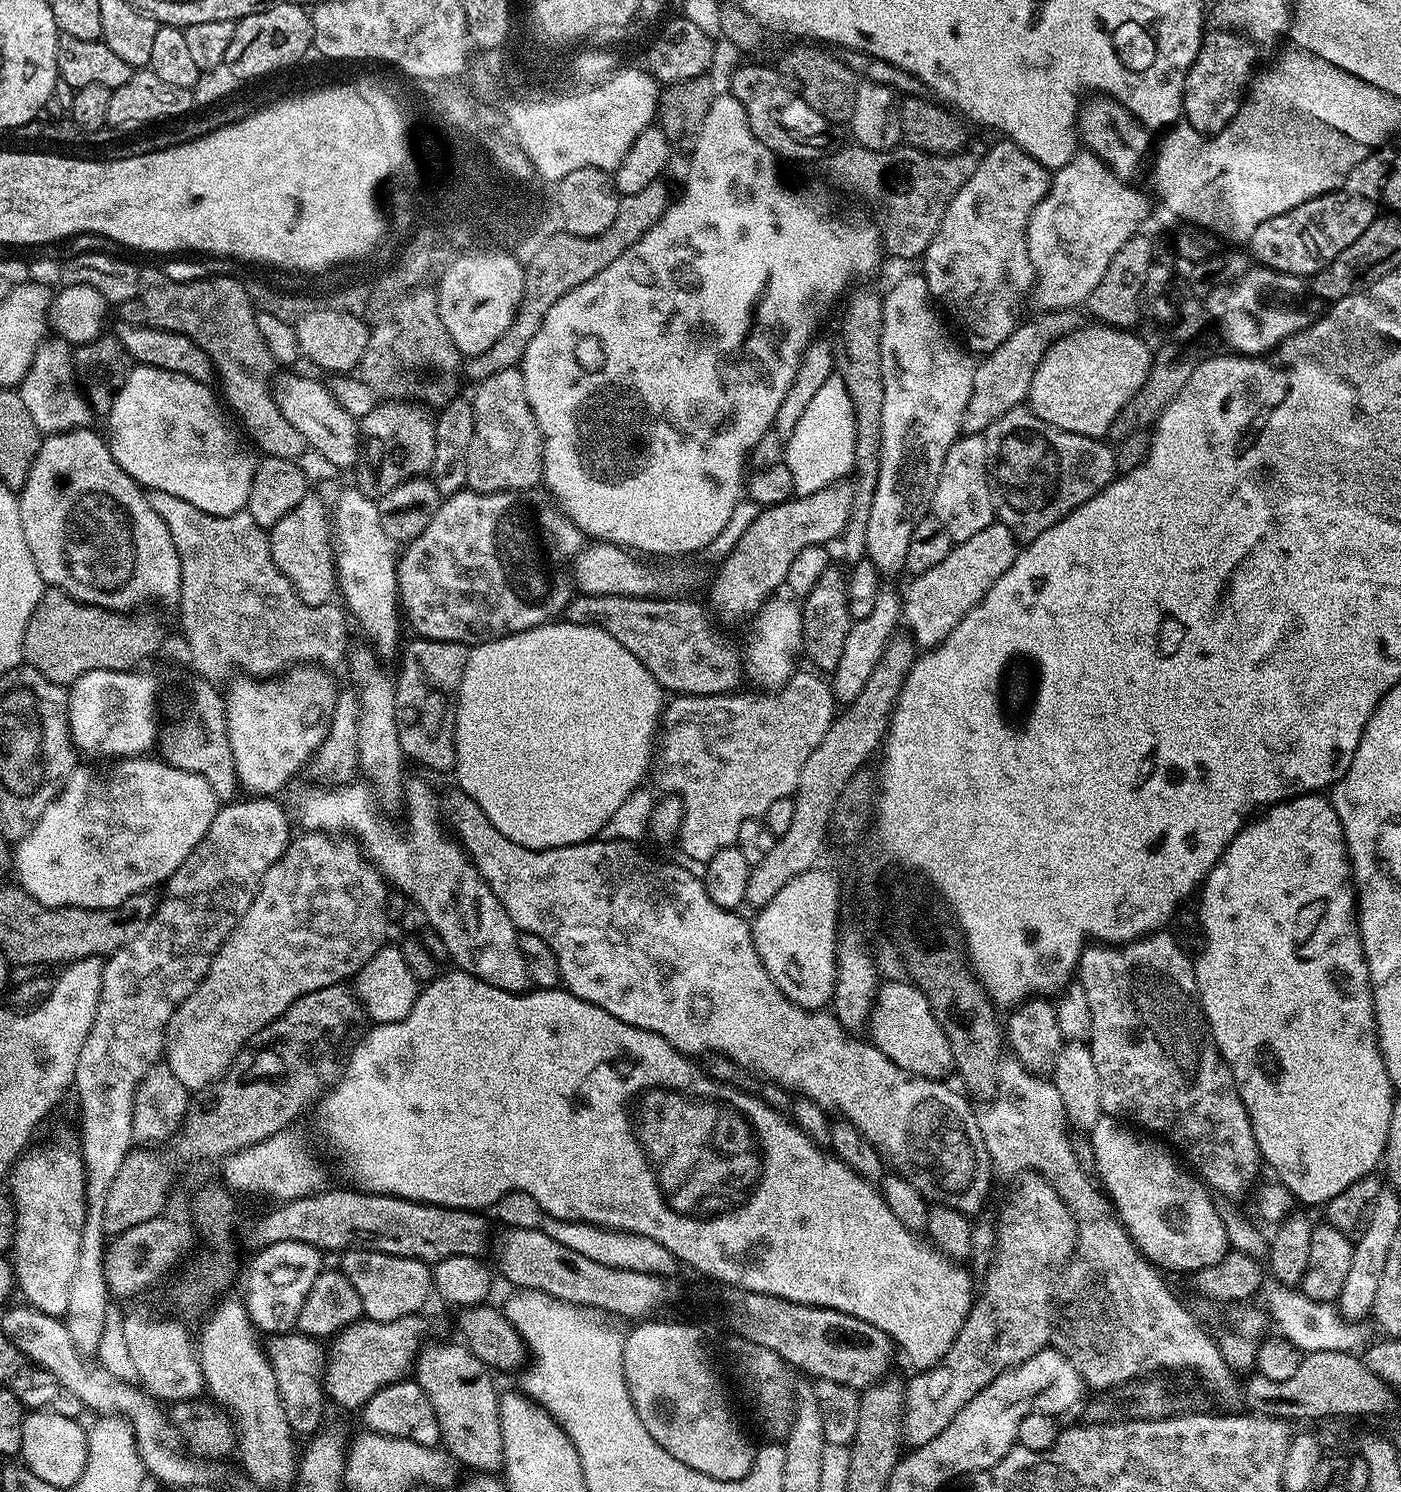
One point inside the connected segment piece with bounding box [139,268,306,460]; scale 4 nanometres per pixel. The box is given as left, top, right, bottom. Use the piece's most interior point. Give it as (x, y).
(215, 313)

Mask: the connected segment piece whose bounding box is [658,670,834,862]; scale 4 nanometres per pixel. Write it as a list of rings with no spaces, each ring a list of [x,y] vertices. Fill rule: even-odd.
[[[797,671],[792,679],[784,685],[783,688],[773,691],[772,696],[740,696],[741,694],[725,694],[722,696],[682,696],[677,695],[675,698],[667,701],[666,707],[662,712],[662,736],[664,732],[664,749],[659,749],[658,760],[664,763],[664,768],[668,771],[668,780],[674,787],[680,791],[679,797],[682,799],[684,806],[684,816],[680,820],[680,831],[678,841],[680,848],[692,860],[707,862],[718,854],[718,850],[731,848],[738,838],[738,826],[747,820],[763,818],[766,810],[770,810],[771,804],[778,802],[778,798],[792,796],[798,786],[799,771],[802,770],[803,763],[809,758],[811,751],[817,746],[823,735],[826,734],[829,726],[832,724],[834,709],[832,710],[832,700],[834,701],[834,692],[830,687],[827,679],[813,674],[811,671]]]

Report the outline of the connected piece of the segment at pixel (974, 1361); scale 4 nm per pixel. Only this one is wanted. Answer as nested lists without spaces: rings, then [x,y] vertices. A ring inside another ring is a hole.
[[[1025,1176],[1028,1177],[1021,1182],[1020,1188],[1012,1192],[1012,1209],[1008,1216],[1001,1218],[996,1228],[997,1252],[991,1253],[988,1273],[982,1278],[984,1289],[981,1292],[979,1289],[962,1330],[958,1330],[958,1338],[954,1338],[950,1350],[936,1367],[917,1371],[916,1377],[907,1381],[902,1432],[909,1445],[919,1446],[930,1442],[930,1438],[938,1438],[938,1434],[942,1434],[942,1430],[954,1422],[954,1414],[958,1414],[958,1410],[962,1410],[962,1406],[966,1406],[974,1394],[986,1390],[994,1378],[1017,1368],[1026,1362],[1026,1358],[1049,1347],[1054,1332],[1054,1282],[1061,1279],[1076,1250],[1076,1223],[1060,1195],[1043,1176]]]

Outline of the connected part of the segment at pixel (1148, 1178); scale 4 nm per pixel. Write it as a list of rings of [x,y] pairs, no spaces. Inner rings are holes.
[[[1103,1114],[1090,1129],[1090,1136],[1092,1136],[1092,1156],[1096,1159],[1095,1175],[1098,1180],[1100,1175],[1099,1183],[1103,1191],[1116,1215],[1120,1217],[1120,1223],[1124,1225],[1124,1229],[1131,1236],[1133,1244],[1140,1249],[1140,1254],[1145,1260],[1161,1269],[1173,1268],[1176,1272],[1193,1274],[1200,1268],[1214,1266],[1229,1253],[1230,1228],[1224,1225],[1224,1220],[1220,1217],[1215,1202],[1212,1201],[1213,1193],[1209,1191],[1204,1181],[1193,1175],[1187,1167],[1180,1168],[1181,1161],[1179,1159],[1176,1161],[1171,1156],[1173,1153],[1159,1139],[1141,1134],[1135,1127],[1121,1122],[1117,1117]]]

